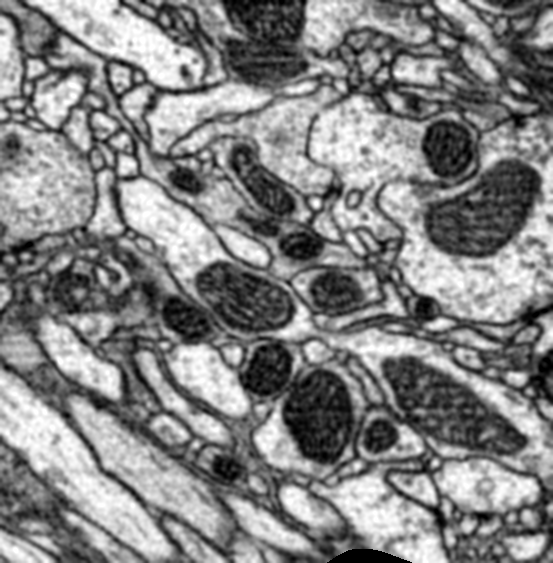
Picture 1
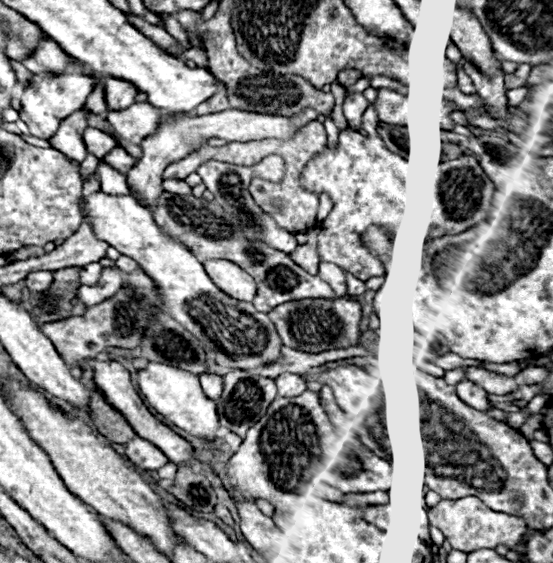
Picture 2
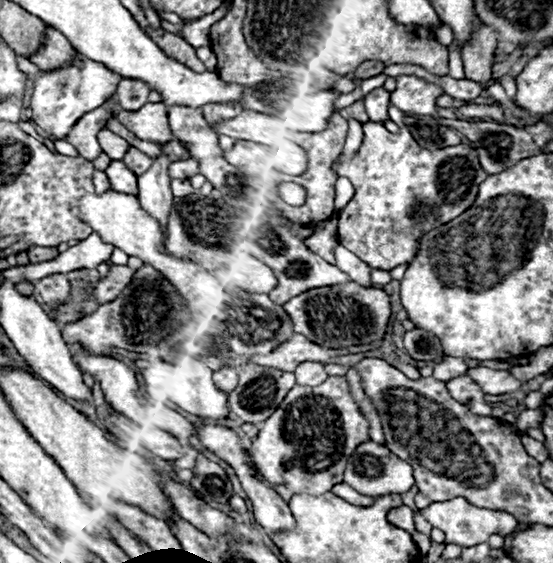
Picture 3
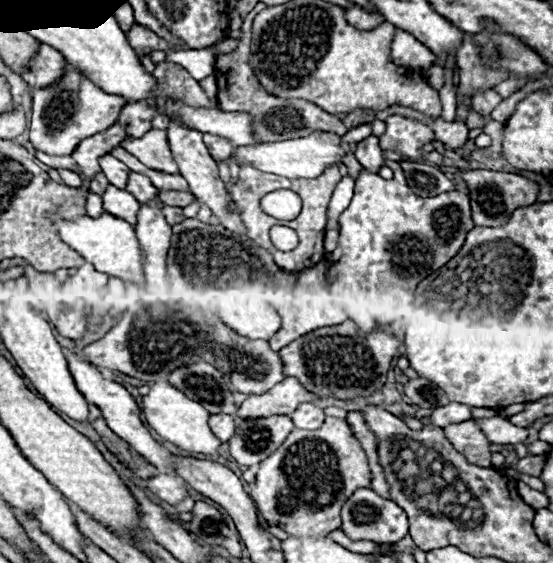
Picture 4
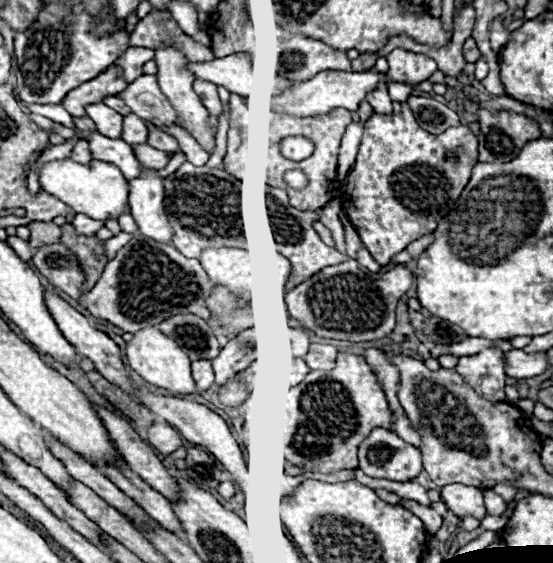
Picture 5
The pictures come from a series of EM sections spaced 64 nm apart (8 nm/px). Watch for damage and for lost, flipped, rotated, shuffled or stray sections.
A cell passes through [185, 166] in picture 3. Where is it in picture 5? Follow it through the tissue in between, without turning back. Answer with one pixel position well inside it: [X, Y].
[161, 141]

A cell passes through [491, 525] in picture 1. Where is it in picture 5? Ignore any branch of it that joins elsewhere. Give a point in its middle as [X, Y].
[491, 523]

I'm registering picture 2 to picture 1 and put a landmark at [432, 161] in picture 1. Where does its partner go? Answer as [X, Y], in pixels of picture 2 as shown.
[444, 206]

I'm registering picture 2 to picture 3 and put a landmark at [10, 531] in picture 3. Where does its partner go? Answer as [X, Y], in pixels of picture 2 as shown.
[0, 528]

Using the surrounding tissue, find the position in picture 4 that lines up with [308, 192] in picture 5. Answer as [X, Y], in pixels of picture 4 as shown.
[294, 252]

